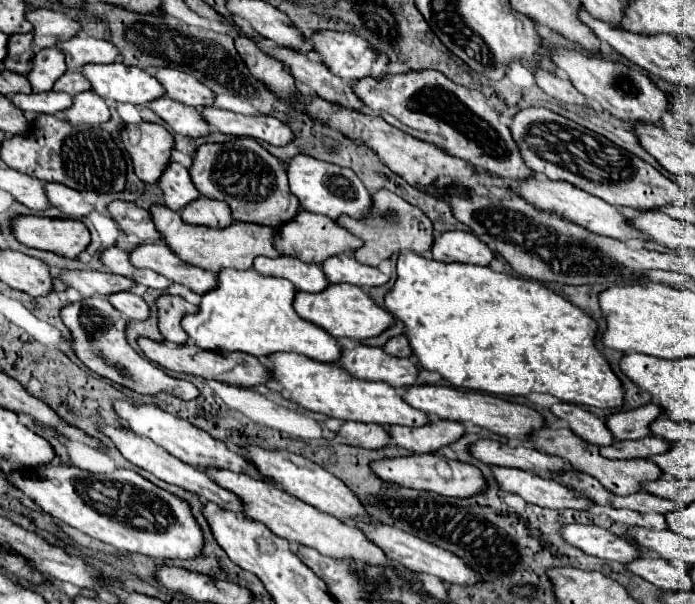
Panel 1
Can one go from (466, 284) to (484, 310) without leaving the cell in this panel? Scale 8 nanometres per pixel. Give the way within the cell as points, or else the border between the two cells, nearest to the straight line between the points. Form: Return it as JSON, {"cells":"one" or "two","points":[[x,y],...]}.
{"cells":"one","points":[[464,294],[483,310]]}

